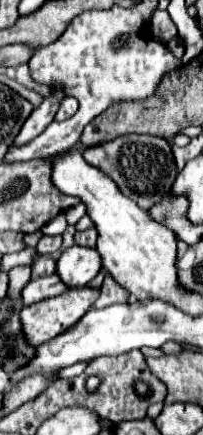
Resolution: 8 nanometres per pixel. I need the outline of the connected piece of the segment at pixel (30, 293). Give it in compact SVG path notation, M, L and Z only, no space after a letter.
M47 275L47 277L39 277L39 279L29 281L21 289L21 299L23 299L23 305L33 305L37 301L57 297L65 291L67 291L67 287L61 285L61 279L57 275Z

